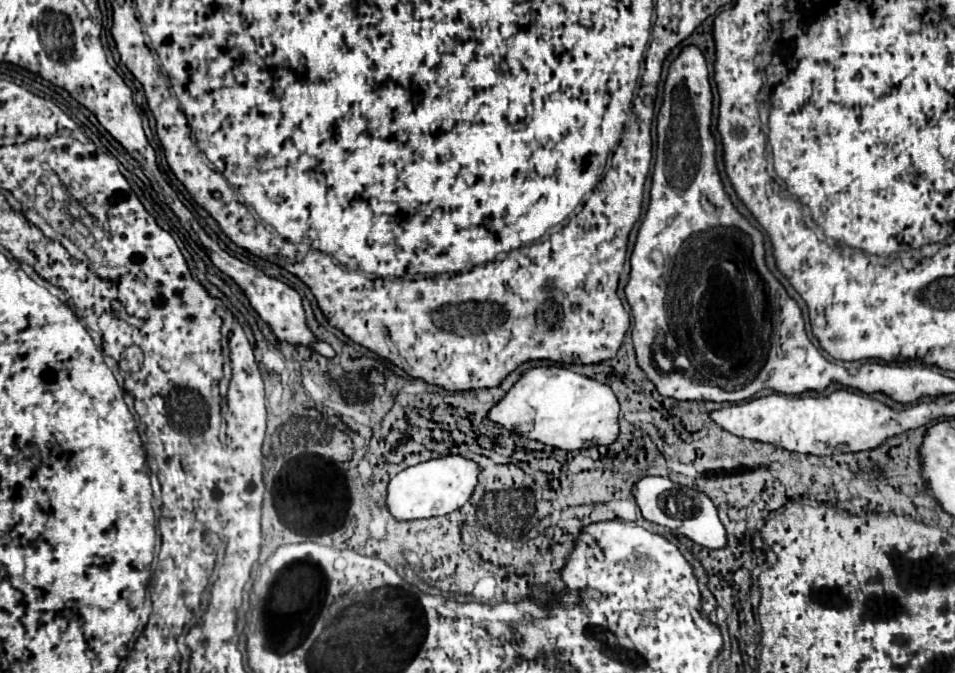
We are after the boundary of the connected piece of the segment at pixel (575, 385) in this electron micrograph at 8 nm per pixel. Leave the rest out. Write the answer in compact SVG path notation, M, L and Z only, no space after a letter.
M531 368L489 412L489 420L531 440L561 450L583 450L613 444L619 436L619 400L611 386L575 374L567 368Z

